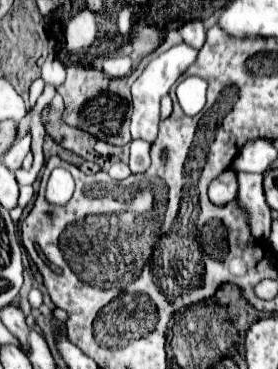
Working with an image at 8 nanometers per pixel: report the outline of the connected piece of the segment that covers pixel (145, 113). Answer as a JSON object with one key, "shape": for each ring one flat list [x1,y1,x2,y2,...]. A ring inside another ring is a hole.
{"shape":[[180,43,180,45,172,47,170,51,162,53,160,57,152,59,148,63,148,67,144,69,144,73,134,81,134,85,132,85,134,111,132,111,132,123,130,123,132,139,144,139,148,143,152,143,156,139,158,123,160,123,160,99,170,93,172,85,194,63,194,59,198,59,198,49,194,49,194,47,186,45,186,43]]}

